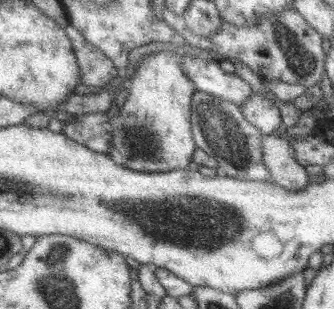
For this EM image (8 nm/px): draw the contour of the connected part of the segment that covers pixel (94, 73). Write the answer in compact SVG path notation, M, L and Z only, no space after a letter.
M68 24L67 32L75 45L75 52L79 58L80 69L82 69L82 83L88 87L99 90L119 77L120 69L116 68L114 60L100 48L96 47L75 26Z

